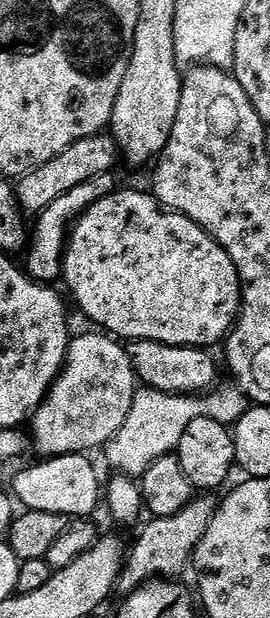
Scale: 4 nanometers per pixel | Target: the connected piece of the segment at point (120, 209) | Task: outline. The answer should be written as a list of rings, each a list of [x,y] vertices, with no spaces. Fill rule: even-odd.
[[[116,190],[114,195],[97,201],[87,209],[80,219],[76,219],[67,242],[67,252],[63,255],[62,282],[67,282],[73,298],[79,302],[83,315],[96,323],[100,332],[106,333],[119,341],[134,341],[137,339],[148,339],[164,343],[170,347],[201,347],[211,349],[214,343],[222,344],[227,336],[231,334],[231,328],[235,326],[235,320],[239,318],[239,309],[243,306],[243,283],[237,273],[237,265],[233,265],[233,257],[221,249],[219,242],[214,239],[203,227],[189,217],[176,215],[175,212],[160,207],[154,194],[143,191]]]

